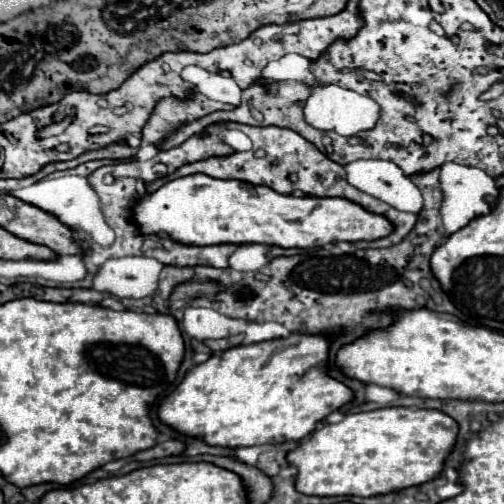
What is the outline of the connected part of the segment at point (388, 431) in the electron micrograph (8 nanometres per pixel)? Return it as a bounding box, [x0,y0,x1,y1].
[287,407,459,497]

